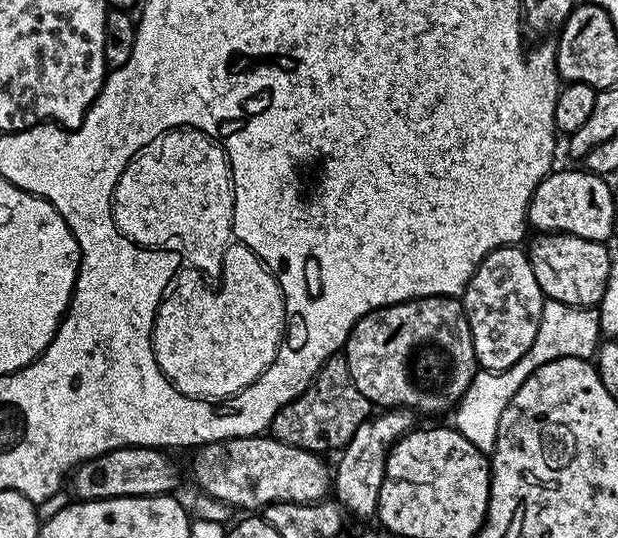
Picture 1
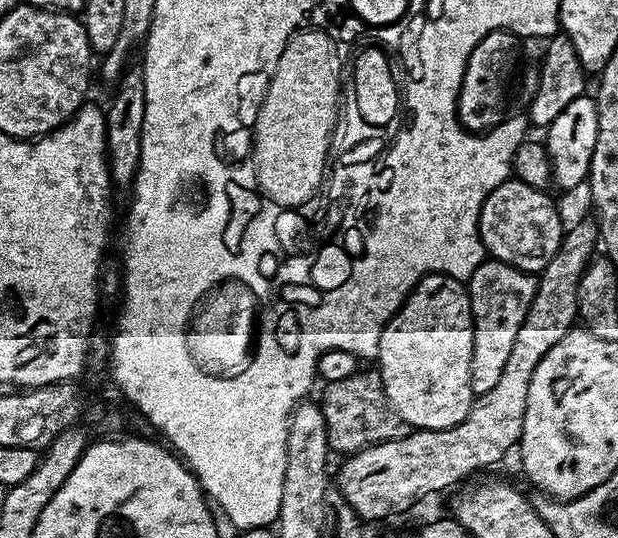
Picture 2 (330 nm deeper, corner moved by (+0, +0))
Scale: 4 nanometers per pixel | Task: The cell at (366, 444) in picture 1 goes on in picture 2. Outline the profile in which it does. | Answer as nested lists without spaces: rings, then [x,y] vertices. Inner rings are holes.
[[[430,272],[416,283],[404,298],[404,304],[392,315],[380,335],[378,371],[386,398],[409,429],[442,430],[458,426],[472,408],[470,358],[472,357],[472,311],[467,287],[461,281]]]

